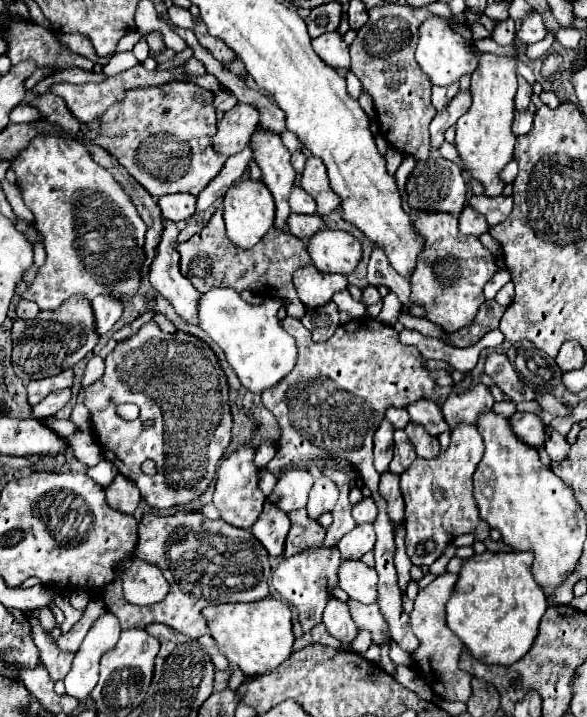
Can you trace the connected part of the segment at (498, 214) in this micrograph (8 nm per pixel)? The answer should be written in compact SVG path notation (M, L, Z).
M472 196L468 200L468 204L484 214L488 226L496 226L498 222L502 222L510 212L512 212L512 196L498 196L498 198L486 198L486 196Z

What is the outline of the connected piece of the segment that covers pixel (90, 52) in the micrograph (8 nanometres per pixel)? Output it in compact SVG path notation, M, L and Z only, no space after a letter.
M57 32L58 40L70 48L71 52L82 55L95 63L106 65L110 57L99 57L90 43L89 39L82 34L62 34Z

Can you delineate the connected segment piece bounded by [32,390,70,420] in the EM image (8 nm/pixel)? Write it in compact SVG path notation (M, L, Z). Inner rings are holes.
M62 390L62 392L52 392L50 396L46 396L42 402L38 402L36 406L32 406L32 416L36 420L54 416L62 406L66 406L70 402L70 390Z

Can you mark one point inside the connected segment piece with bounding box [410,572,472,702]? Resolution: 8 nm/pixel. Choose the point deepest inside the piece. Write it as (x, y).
(437, 658)

